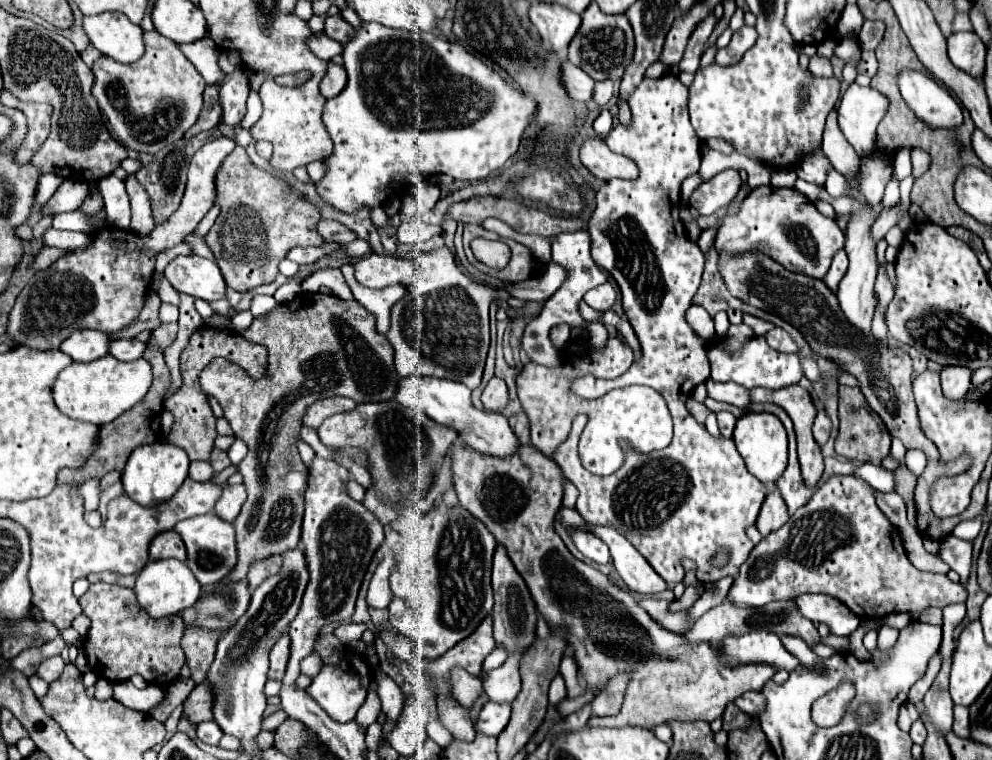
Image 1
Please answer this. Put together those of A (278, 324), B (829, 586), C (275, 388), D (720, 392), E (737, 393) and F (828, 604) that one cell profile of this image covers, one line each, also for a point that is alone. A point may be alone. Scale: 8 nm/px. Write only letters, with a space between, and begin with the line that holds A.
A C
B
D E
F

